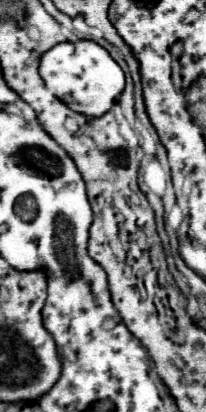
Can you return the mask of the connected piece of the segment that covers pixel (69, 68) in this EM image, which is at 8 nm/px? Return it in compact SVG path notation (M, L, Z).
M78 40L74 44L62 42L56 48L50 48L40 58L40 76L44 78L44 84L52 94L56 94L66 106L88 118L106 114L122 94L126 84L122 68L94 40Z

